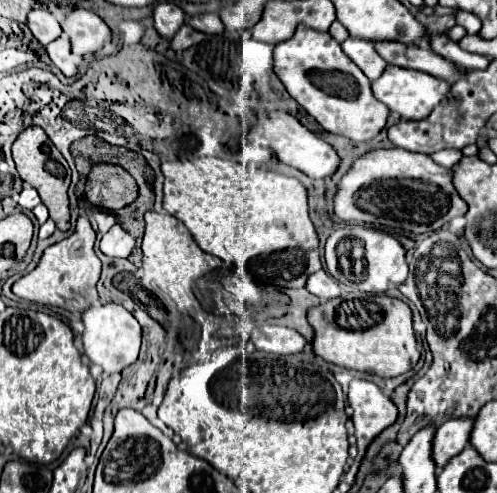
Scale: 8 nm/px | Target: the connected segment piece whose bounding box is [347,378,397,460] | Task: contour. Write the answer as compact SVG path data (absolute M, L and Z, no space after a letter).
M355 378L349 384L349 406L353 408L353 424L359 454L355 460L363 460L367 446L379 436L387 426L397 420L397 406L383 396L381 388L369 380Z

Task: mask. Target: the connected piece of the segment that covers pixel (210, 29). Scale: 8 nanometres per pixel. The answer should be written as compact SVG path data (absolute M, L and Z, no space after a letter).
M199 14L199 16L193 16L189 20L189 24L199 30L199 32L205 32L205 34L221 34L225 32L225 26L221 22L221 18L217 14Z

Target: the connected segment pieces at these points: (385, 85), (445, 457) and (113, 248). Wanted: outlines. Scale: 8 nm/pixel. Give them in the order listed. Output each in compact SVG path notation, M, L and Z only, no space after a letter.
M387 66L381 78L377 78L373 84L373 94L377 100L381 100L389 110L399 112L405 120L423 120L427 114L433 112L437 104L441 104L447 96L451 96L451 82L447 80L435 80L435 76L427 76L425 72L415 72L411 68L399 68L399 66Z
M455 418L455 420L447 420L435 430L431 458L437 468L443 468L453 456L457 456L467 446L471 428L473 428L473 420Z
M115 224L107 234L103 234L101 252L111 258L129 258L129 254L135 248L135 240L131 234L127 234L119 224Z

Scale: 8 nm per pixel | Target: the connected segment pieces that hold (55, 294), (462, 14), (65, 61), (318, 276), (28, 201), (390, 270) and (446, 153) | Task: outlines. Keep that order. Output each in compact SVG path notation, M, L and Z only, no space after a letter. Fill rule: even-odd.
M79 216L75 232L69 238L49 246L43 252L35 270L21 276L13 284L13 294L23 298L23 300L59 306L59 308L65 308L69 312L87 310L89 306L93 306L99 300L95 284L99 280L99 274L101 274L101 260L97 258L93 244L95 244L95 230L91 228L87 216ZM77 300L83 300L83 302L77 302Z
M457 10L457 24L463 26L469 34L477 34L479 28L481 28L481 20L475 18L471 12L465 12L465 10Z
M61 36L59 40L55 40L53 44L47 46L47 52L53 60L53 64L67 76L73 78L77 76L77 64L71 58L71 42L67 40L67 36Z
M317 270L309 276L307 286L305 286L311 294L319 296L321 300L331 300L339 296L339 284L325 272L325 270Z
M23 184L23 190L19 194L19 206L27 208L27 210L33 210L37 204L41 204L39 194L31 188L31 184Z
M361 226L337 228L327 238L325 252L327 252L329 274L341 284L355 286L367 294L383 294L389 288L403 284L407 278L407 262L403 246L399 244L397 238L381 230L361 228ZM365 250L367 250L367 260L365 260Z
M451 148L451 150L441 150L441 152L435 152L431 158L435 160L435 162L439 162L443 168L451 168L453 164L457 164L459 162L459 158L461 158L463 154L461 154L461 150L457 150L457 148Z

